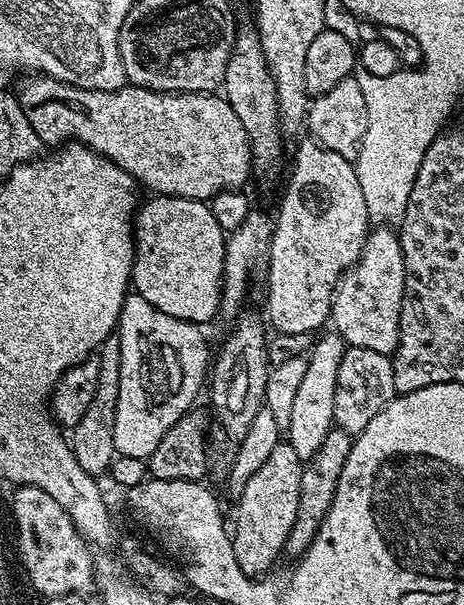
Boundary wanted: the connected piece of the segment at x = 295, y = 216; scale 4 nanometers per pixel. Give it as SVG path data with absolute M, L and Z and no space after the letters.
M314 138L307 139L308 140L302 141L301 144L298 145L296 148L296 161L294 161L293 164L291 161L290 172L292 168L292 177L289 178L288 185L286 185L284 188L284 198L280 204L280 213L275 213L274 216L272 241L268 246L268 255L266 257L266 269L268 268L268 316L266 312L266 320L267 323L271 325L271 327L273 324L273 326L276 327L278 331L285 332L285 334L288 336L300 336L303 334L303 332L314 331L315 328L321 327L320 329L323 329L325 325L329 323L330 317L332 315L332 295L334 295L336 292L336 285L340 283L344 273L347 272L349 268L355 266L355 264L358 262L358 258L362 254L362 250L364 249L364 247L366 246L366 242L368 241L368 234L370 231L370 217L368 215L368 211L366 210L366 198L362 198L362 186L358 186L358 178L360 177L360 172L358 171L357 165L353 163L353 161L349 159L349 157L343 156L342 154L338 154L337 152L335 152L334 150L330 150L329 148L322 147L322 145L319 142L317 142L317 140L315 140Z

